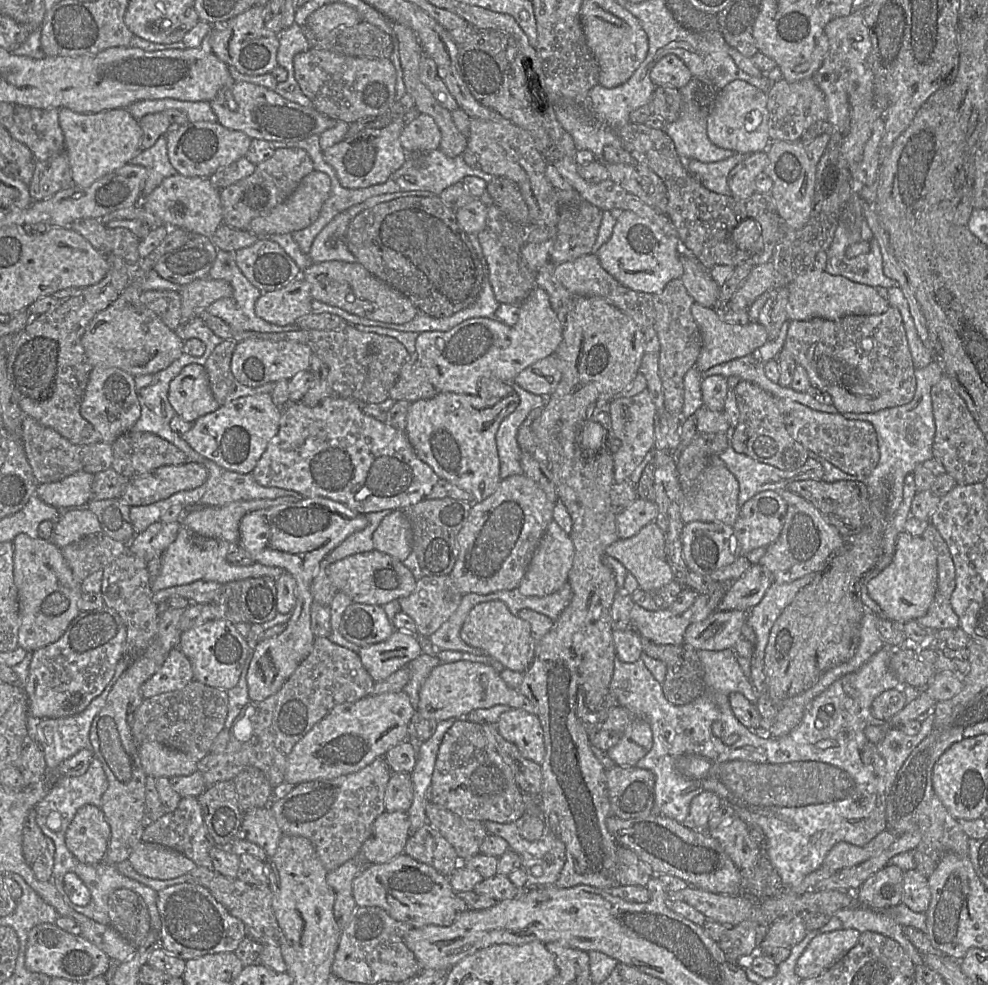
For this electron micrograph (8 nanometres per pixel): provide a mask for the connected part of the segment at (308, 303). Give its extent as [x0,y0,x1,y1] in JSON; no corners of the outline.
[255,277,312,325]

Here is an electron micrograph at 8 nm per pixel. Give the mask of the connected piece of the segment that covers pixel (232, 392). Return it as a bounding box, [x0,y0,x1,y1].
[203,340,275,406]

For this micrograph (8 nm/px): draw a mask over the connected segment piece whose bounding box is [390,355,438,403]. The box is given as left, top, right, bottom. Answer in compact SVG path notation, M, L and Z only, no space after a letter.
M411 355L402 366L398 379L390 391L390 399L413 403L417 400L431 399L437 393L416 355Z

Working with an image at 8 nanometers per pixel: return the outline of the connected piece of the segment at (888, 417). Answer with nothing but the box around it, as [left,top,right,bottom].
[808,359,945,520]

